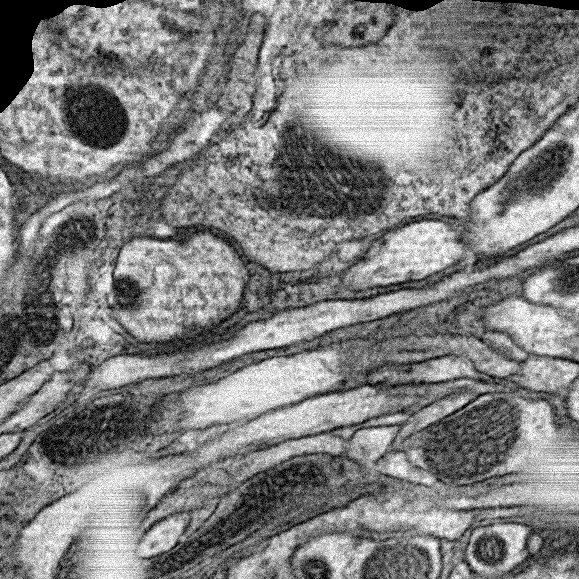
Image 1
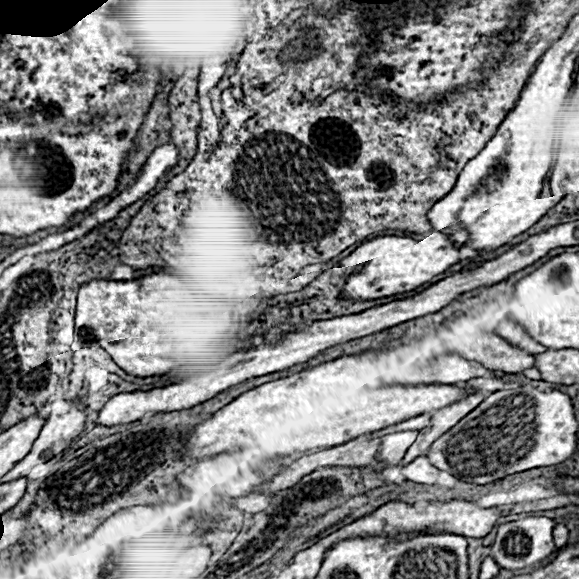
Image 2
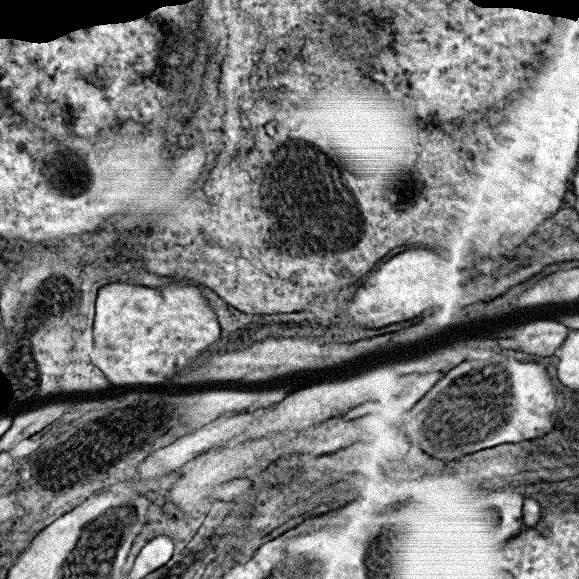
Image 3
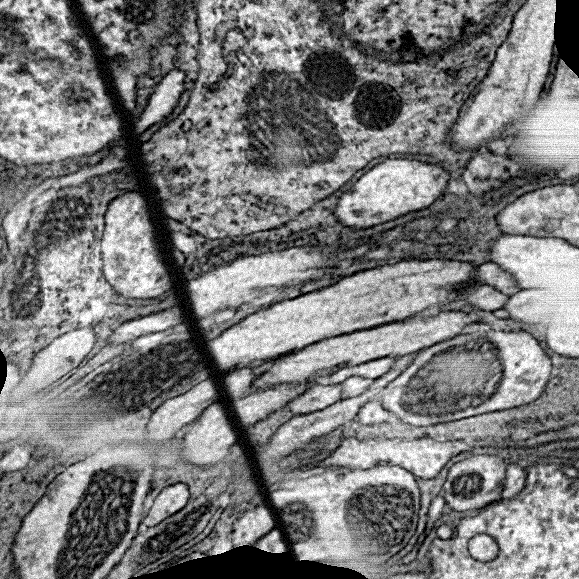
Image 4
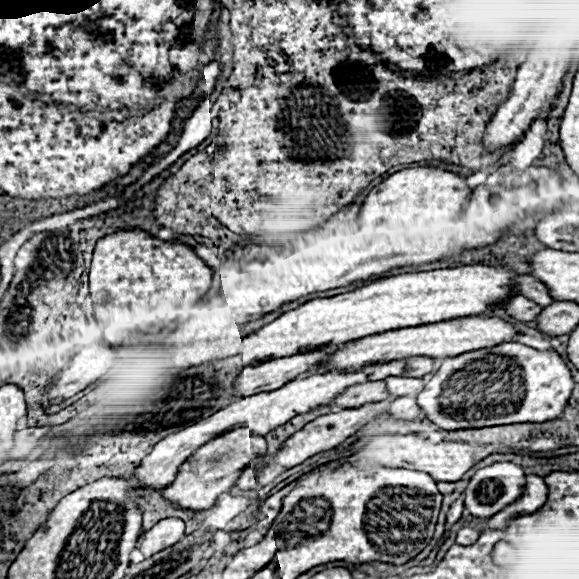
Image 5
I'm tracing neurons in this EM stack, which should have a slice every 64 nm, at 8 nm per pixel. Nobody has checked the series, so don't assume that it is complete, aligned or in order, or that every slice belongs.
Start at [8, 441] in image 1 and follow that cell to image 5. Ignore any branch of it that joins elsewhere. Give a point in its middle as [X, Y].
[26, 440]

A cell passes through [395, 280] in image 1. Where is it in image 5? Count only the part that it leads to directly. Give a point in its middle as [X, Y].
[421, 197]

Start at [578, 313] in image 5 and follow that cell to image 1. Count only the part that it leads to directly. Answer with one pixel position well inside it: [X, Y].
[540, 375]

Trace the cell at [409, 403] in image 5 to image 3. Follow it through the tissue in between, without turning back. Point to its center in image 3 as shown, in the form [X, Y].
[395, 443]

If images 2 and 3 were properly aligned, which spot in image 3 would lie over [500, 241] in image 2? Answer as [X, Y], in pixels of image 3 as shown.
[497, 254]

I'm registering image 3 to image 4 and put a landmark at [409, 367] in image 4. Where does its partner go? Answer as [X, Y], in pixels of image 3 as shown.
[432, 390]

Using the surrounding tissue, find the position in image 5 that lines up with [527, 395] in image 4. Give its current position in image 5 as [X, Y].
[547, 409]

